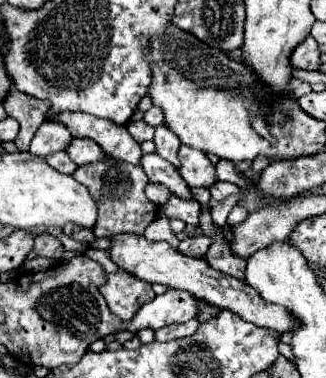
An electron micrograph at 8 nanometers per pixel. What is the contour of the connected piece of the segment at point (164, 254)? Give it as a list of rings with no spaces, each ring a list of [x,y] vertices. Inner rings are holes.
[[[115,235],[111,239],[111,259],[115,265],[119,265],[121,269],[137,275],[139,279],[147,281],[147,283],[161,283],[169,289],[181,289],[181,291],[189,291],[191,295],[207,301],[209,305],[215,305],[219,309],[227,309],[233,311],[235,315],[239,315],[241,319],[255,323],[259,327],[267,327],[273,331],[293,331],[295,327],[295,319],[291,317],[291,313],[287,313],[283,307],[279,305],[271,305],[267,301],[263,301],[253,287],[249,287],[243,281],[233,279],[231,275],[223,275],[221,271],[215,271],[203,257],[187,257],[181,255],[179,251],[175,251],[167,241],[147,241],[145,237],[139,235]]]

